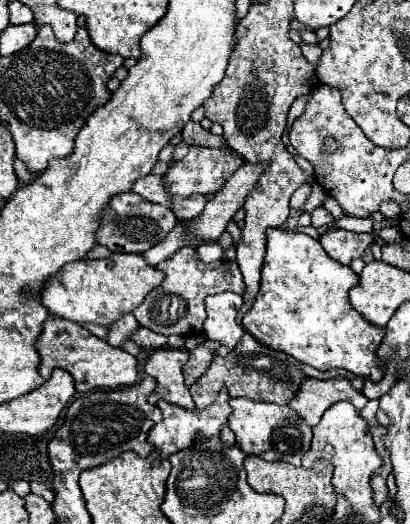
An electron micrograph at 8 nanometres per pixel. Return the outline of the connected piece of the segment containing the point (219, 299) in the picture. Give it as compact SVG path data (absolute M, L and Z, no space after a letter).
M219 293L205 299L207 319L205 319L205 335L211 341L219 341L225 351L231 351L241 335L245 333L241 325L237 325L235 317L239 307L243 305L243 297L237 293Z

